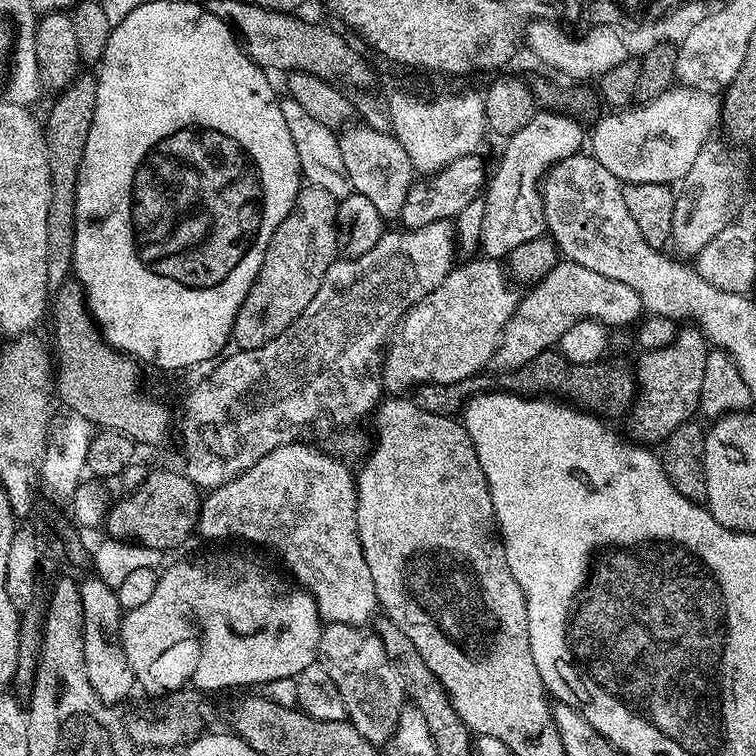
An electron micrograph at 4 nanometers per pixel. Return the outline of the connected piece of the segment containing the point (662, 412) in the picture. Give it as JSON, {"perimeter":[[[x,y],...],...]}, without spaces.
{"perimeter":[[[684,326],[677,331],[670,346],[639,353],[640,361],[634,364],[638,385],[636,398],[626,412],[631,439],[645,446],[659,445],[670,433],[678,430],[678,426],[689,423],[695,417],[692,415],[697,415],[702,373],[706,370],[709,351],[708,337],[695,326]]]}

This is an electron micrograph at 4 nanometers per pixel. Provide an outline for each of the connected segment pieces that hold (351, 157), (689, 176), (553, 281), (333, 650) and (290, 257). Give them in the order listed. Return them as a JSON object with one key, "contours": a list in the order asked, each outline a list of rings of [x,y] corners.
{"contours":[[[[345,127],[339,133],[338,150],[342,150],[342,162],[346,165],[346,174],[350,174],[353,192],[362,194],[385,218],[399,217],[406,194],[414,183],[414,169],[406,150],[387,131],[352,127]]],[[[719,138],[707,140],[702,150],[698,150],[694,166],[690,166],[678,182],[670,241],[671,251],[677,257],[695,258],[716,234],[739,217],[736,215],[748,196],[748,162],[740,153],[732,151],[731,143],[728,144],[723,144]]],[[[561,259],[536,284],[531,285],[530,293],[521,297],[513,314],[504,326],[504,332],[500,336],[500,344],[492,355],[492,364],[500,370],[515,370],[530,362],[530,358],[536,358],[538,354],[549,351],[553,346],[559,345],[562,334],[574,326],[574,322],[583,320],[600,320],[608,325],[609,329],[616,330],[623,324],[633,325],[641,319],[644,312],[642,298],[623,282],[614,282],[614,278],[605,278],[594,270],[586,270],[586,266],[578,266],[578,262]]],[[[329,623],[320,633],[320,656],[333,675],[332,681],[338,694],[342,694],[344,715],[348,723],[354,726],[354,730],[358,730],[358,734],[362,734],[362,738],[366,738],[366,742],[383,746],[392,739],[398,714],[406,707],[406,693],[402,678],[398,678],[398,670],[392,665],[392,657],[386,654],[379,635],[375,631],[364,631],[368,630],[354,624]]],[[[305,183],[296,196],[294,206],[282,222],[278,222],[278,230],[270,238],[264,251],[262,266],[242,302],[238,306],[238,314],[234,318],[232,338],[238,346],[257,348],[266,346],[306,306],[310,306],[310,298],[318,294],[318,286],[322,286],[322,278],[326,278],[326,270],[338,258],[336,250],[336,205],[338,197],[322,190],[322,186]]]]}

